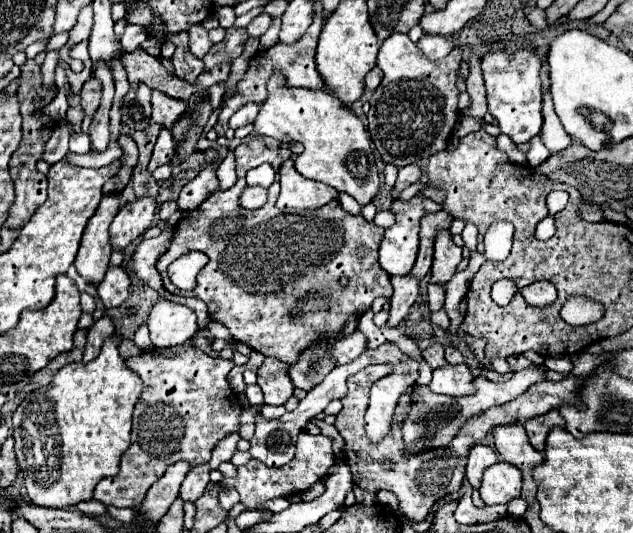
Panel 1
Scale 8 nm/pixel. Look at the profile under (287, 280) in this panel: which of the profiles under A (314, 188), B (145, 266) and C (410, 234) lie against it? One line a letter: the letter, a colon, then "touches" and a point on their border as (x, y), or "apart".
A: touches (299, 208)
B: touches (169, 244)
C: touches (378, 256)

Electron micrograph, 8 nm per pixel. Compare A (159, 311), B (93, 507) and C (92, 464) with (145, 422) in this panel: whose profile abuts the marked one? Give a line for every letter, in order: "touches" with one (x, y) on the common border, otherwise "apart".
A: touches (181, 344)
B: touches (100, 501)
C: touches (131, 426)

